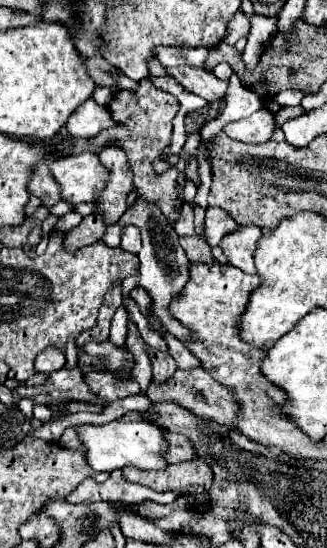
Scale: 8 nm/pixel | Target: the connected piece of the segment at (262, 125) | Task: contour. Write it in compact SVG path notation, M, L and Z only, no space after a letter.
M260 109L246 119L232 121L222 129L230 139L242 143L266 143L274 131L274 113L268 109Z

